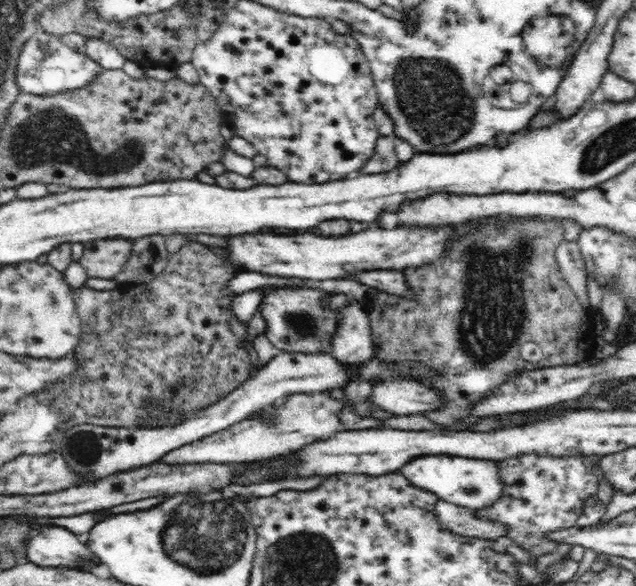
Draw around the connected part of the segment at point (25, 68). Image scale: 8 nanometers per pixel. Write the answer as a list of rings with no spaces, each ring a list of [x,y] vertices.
[[[39,29],[21,46],[17,58],[16,81],[19,92],[34,95],[56,95],[57,93],[84,87],[103,70],[86,54],[65,45],[59,37]]]

